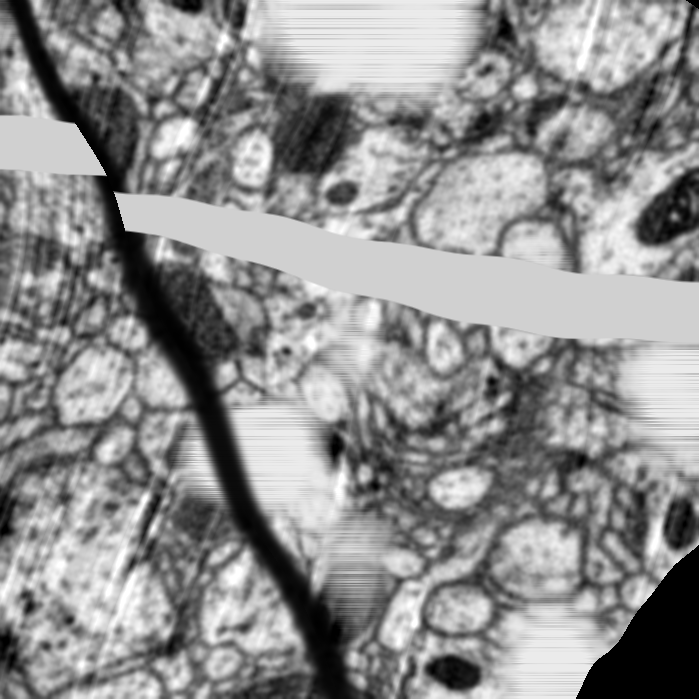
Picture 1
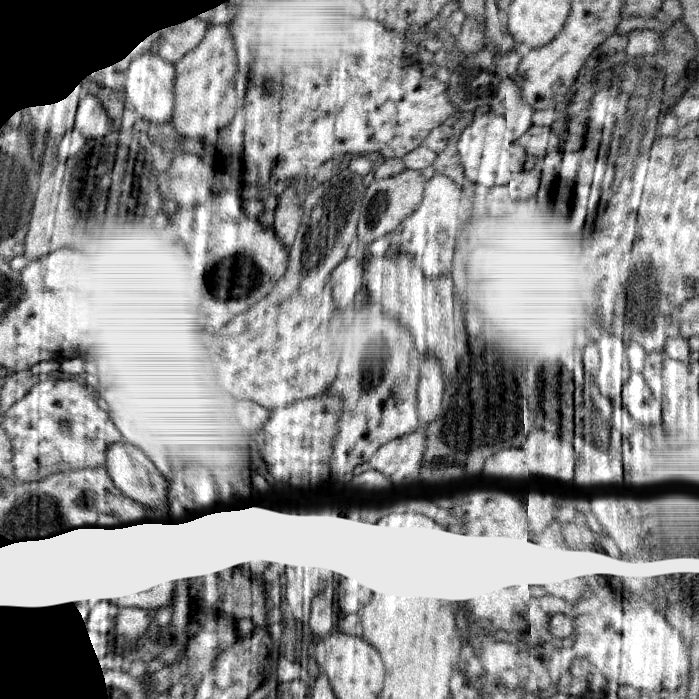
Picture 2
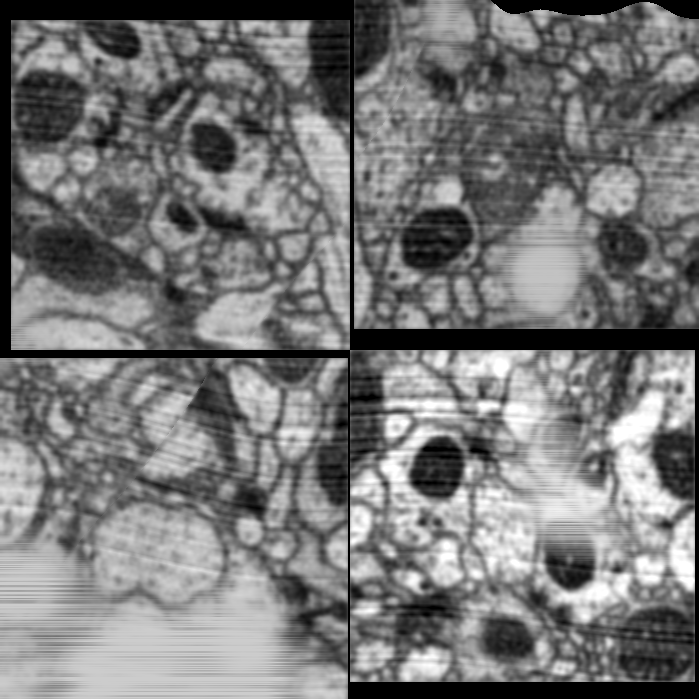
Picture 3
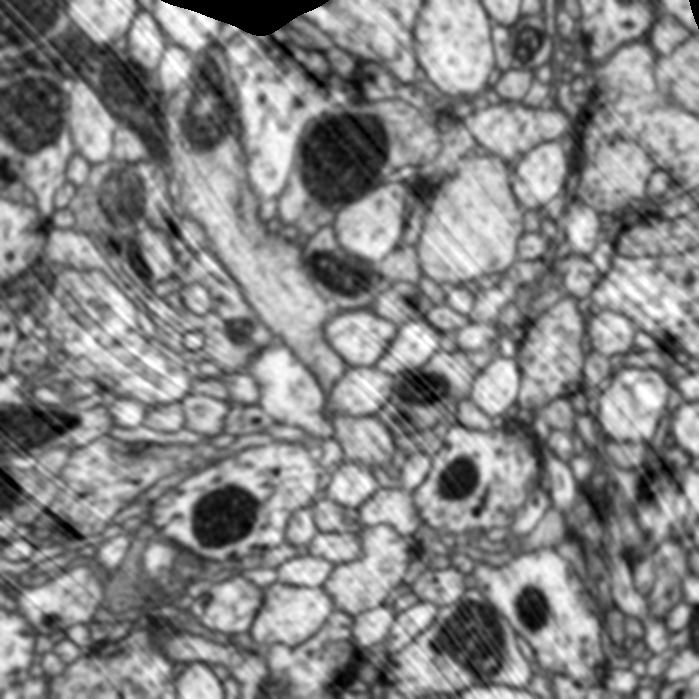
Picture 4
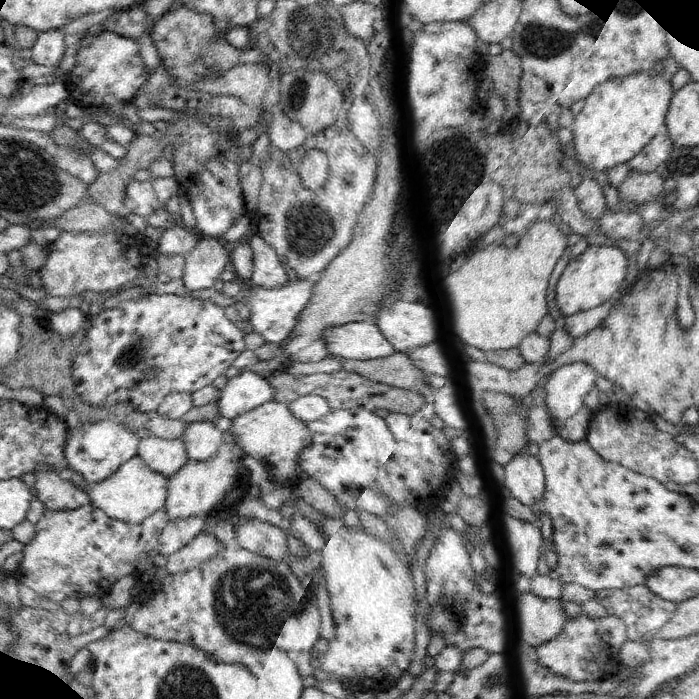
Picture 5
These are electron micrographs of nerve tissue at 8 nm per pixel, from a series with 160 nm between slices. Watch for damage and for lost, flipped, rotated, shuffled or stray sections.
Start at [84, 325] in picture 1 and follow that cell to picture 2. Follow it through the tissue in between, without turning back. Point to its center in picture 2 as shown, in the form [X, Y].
[539, 142]

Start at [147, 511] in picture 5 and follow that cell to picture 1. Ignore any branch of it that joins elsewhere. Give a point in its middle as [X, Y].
[95, 383]

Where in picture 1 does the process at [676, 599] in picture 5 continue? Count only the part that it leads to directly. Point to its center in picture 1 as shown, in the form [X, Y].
[535, 559]

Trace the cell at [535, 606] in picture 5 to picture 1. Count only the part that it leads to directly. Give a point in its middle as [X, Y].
[461, 607]

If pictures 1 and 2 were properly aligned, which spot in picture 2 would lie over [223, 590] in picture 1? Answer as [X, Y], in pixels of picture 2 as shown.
[260, 229]

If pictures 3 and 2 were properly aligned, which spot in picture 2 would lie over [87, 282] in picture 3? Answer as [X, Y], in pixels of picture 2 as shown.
[685, 588]

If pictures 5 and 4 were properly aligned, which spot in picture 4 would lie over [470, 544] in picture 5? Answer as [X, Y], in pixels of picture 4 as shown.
[582, 484]

